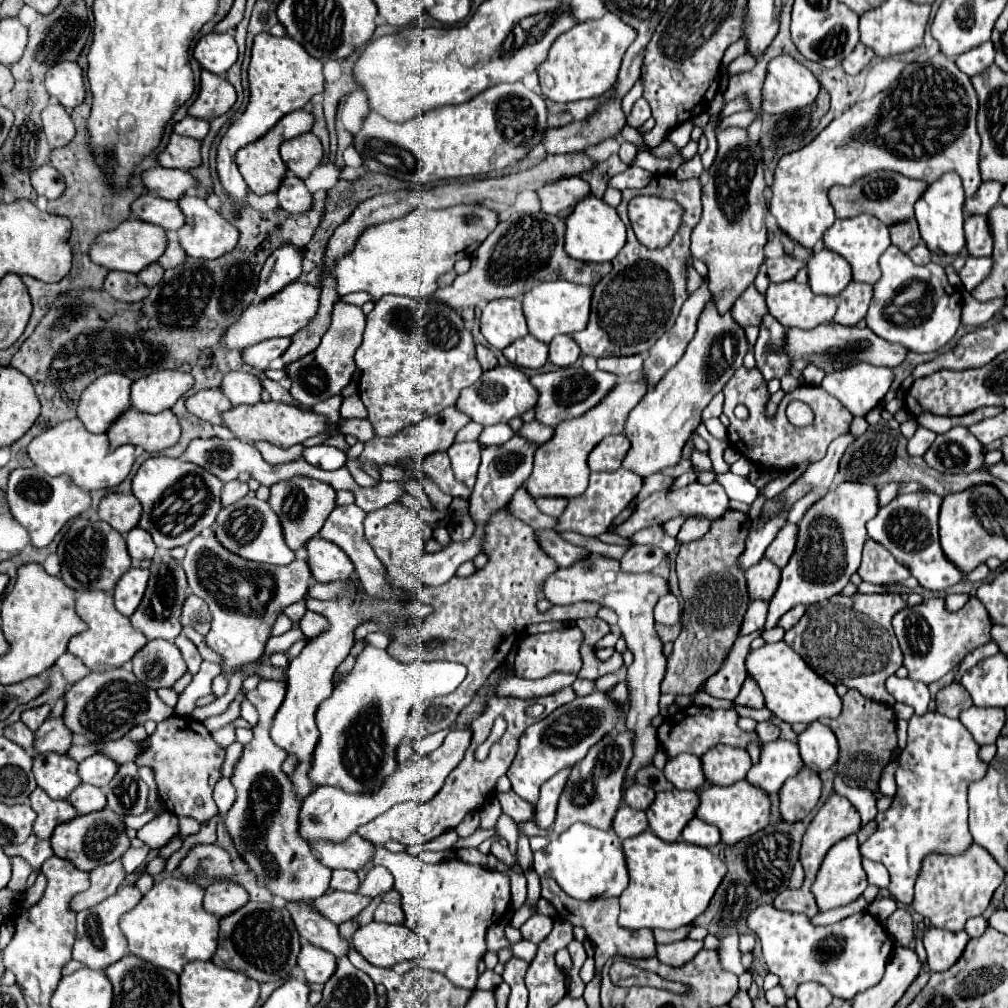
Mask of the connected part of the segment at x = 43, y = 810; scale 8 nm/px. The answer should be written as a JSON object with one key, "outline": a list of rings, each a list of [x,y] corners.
{"outline":[[[40,787],[32,791],[30,805],[38,815],[34,821],[34,835],[38,839],[50,839],[56,825],[66,823],[78,815],[68,801],[54,801],[44,791],[40,791]]]}

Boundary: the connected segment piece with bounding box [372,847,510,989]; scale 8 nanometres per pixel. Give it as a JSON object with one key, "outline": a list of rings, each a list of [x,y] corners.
{"outline":[[[384,847],[376,849],[372,863],[384,865],[390,869],[390,873],[394,875],[394,889],[402,895],[402,909],[406,913],[406,925],[412,931],[420,933],[428,941],[428,947],[430,947],[430,951],[424,957],[416,957],[414,961],[404,961],[400,965],[394,965],[392,969],[396,973],[406,973],[408,969],[422,965],[430,971],[438,971],[438,973],[446,975],[446,979],[456,987],[474,989],[476,979],[478,979],[478,963],[486,953],[486,941],[484,941],[486,929],[510,911],[510,877],[500,871],[492,871],[492,869],[464,863],[456,857],[432,865],[432,863],[424,863],[420,857],[414,857],[406,851],[404,853],[390,853]]]}

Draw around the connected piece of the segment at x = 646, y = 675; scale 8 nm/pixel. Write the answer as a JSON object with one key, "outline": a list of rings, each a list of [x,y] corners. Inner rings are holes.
{"outline":[[[596,557],[584,559],[584,563],[576,563],[570,569],[558,569],[544,583],[544,597],[554,605],[572,605],[578,601],[596,601],[604,607],[610,607],[618,615],[618,627],[626,639],[628,649],[634,653],[634,663],[628,667],[628,687],[632,687],[632,707],[626,715],[626,729],[634,733],[632,739],[632,761],[626,769],[624,789],[634,785],[634,777],[642,767],[652,765],[658,741],[656,727],[652,719],[658,715],[658,699],[660,699],[660,681],[666,671],[666,657],[662,655],[662,641],[654,631],[654,607],[660,597],[670,593],[670,585],[666,579],[654,573],[644,575],[624,575],[618,569],[616,559]]]}

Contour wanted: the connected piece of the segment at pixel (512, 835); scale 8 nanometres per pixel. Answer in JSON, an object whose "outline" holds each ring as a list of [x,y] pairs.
{"outline":[[[502,813],[502,815],[499,817],[499,819],[498,819],[498,821],[495,825],[495,829],[496,829],[497,834],[500,838],[505,838],[505,840],[507,840],[508,848],[512,852],[512,854],[514,855],[514,857],[516,859],[516,862],[517,862],[516,865],[514,866],[514,869],[518,869],[518,871],[520,871],[521,867],[518,863],[517,854],[516,854],[517,841],[518,841],[518,838],[519,838],[519,831],[518,831],[518,828],[517,828],[517,824],[514,822],[514,820],[512,820],[506,814]]]}

